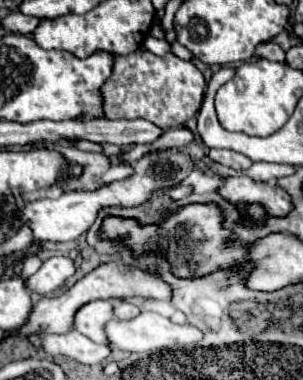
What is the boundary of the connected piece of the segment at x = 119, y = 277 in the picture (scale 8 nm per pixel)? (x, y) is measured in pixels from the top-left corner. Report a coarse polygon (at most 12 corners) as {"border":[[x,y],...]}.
{"border":[[117,262],[97,266],[73,288],[33,308],[29,332],[65,334],[93,300],[169,301],[155,274]]}

